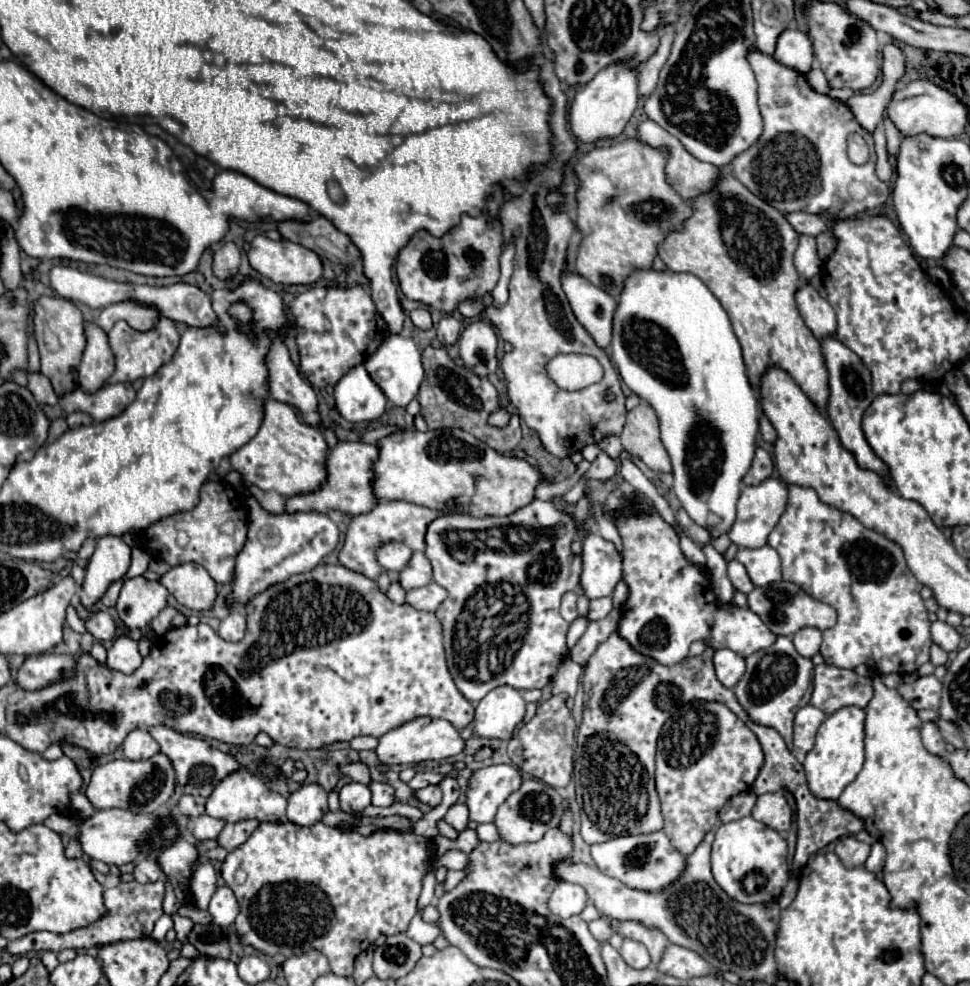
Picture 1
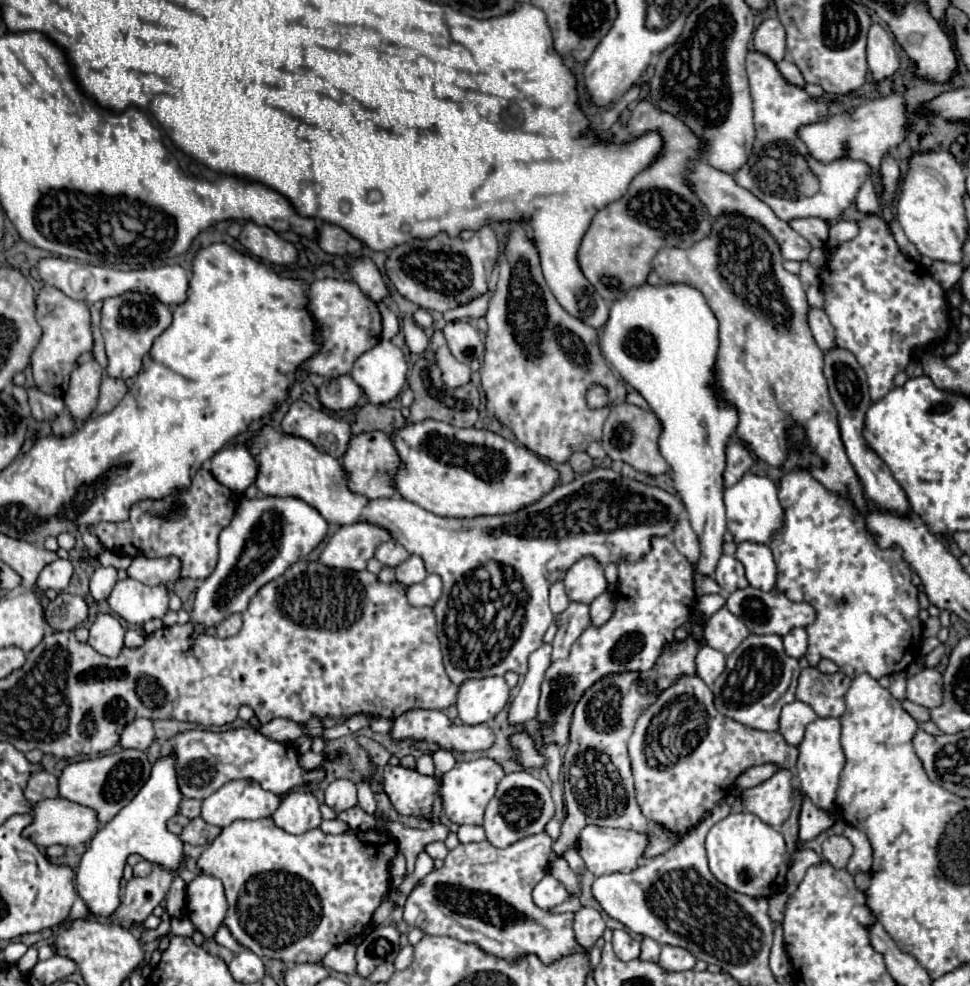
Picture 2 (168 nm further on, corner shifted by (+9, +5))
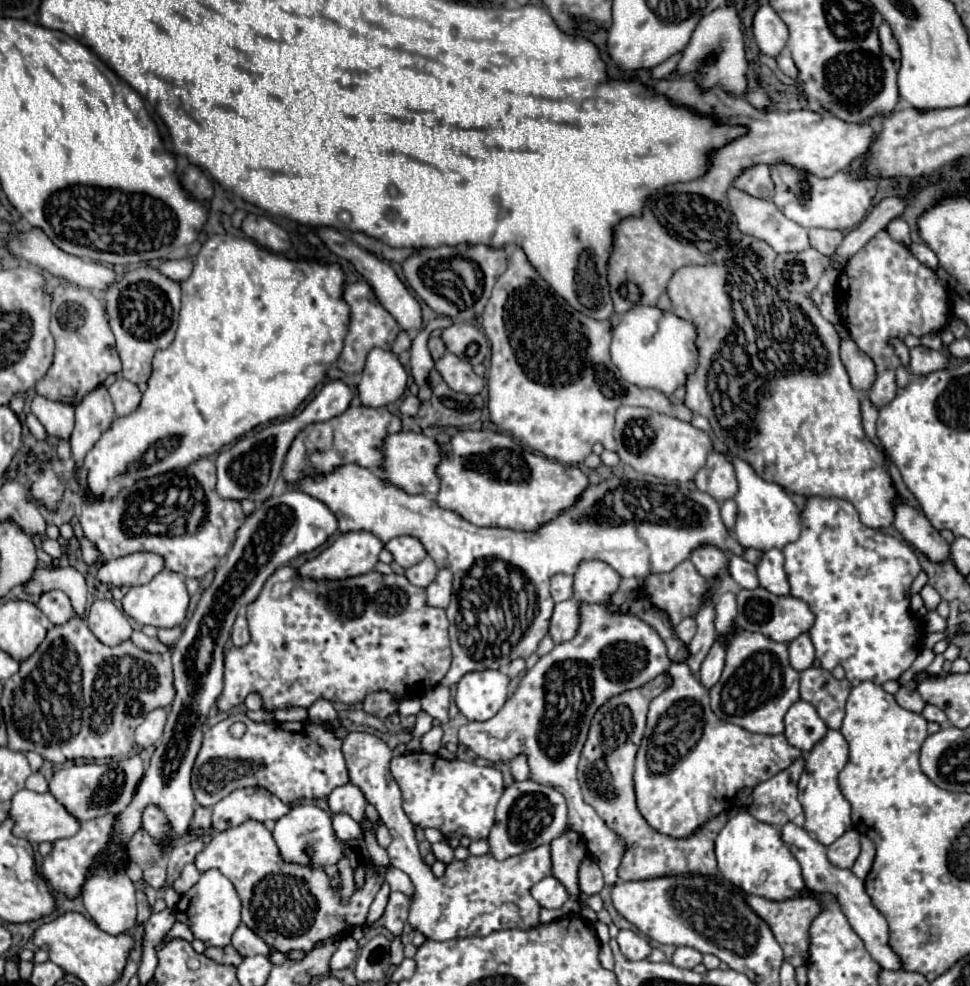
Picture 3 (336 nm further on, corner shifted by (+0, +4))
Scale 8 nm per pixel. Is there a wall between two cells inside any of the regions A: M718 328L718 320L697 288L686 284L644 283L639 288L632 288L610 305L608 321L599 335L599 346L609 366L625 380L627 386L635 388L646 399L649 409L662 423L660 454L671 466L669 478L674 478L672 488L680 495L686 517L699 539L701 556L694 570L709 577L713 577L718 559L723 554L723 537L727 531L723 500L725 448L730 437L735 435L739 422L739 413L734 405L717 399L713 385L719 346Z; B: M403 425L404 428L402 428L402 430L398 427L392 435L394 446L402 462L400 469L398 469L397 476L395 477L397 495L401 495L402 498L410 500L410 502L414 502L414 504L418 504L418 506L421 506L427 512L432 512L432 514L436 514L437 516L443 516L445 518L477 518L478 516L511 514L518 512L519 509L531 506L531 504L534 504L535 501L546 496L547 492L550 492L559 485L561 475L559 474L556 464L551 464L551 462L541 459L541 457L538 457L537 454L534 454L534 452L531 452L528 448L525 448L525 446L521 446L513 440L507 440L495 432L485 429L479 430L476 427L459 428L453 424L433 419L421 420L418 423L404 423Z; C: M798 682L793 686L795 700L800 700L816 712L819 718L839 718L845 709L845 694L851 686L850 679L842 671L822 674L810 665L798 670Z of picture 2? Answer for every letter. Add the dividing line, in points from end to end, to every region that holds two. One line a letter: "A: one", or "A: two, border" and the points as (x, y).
A: one
B: one
C: one

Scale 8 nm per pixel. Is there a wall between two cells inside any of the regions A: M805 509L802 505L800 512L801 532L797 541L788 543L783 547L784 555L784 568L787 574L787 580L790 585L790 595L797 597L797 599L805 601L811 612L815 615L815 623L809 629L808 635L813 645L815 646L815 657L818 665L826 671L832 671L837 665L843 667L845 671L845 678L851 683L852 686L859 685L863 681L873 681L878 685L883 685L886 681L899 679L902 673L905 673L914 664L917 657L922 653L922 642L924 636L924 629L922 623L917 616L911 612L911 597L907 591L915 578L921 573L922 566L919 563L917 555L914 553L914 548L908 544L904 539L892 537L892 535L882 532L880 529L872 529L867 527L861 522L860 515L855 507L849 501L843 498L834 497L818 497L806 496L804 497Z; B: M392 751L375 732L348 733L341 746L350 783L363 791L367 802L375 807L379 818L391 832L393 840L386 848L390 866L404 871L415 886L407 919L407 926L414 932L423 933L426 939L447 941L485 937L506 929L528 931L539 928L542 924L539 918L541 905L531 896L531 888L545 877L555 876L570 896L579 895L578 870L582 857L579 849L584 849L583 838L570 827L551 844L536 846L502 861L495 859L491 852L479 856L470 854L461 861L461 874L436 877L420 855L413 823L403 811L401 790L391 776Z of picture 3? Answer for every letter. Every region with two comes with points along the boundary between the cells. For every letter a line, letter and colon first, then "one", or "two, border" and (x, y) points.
A: one
B: two, border (550, 844), (550, 860), (552, 875)

